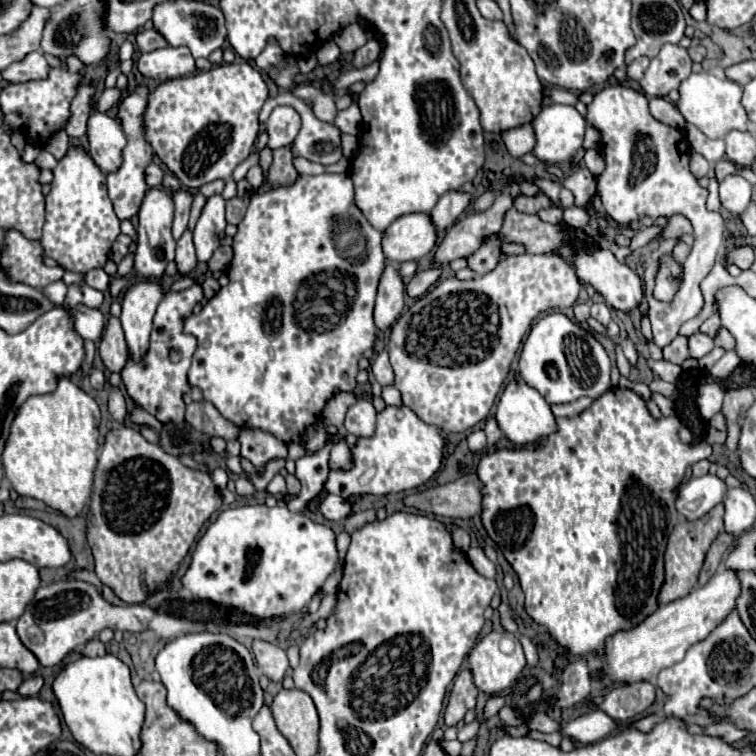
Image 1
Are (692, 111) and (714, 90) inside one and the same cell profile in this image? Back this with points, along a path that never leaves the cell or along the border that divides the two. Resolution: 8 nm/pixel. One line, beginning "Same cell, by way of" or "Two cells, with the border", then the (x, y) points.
Same cell, by way of (704, 103)

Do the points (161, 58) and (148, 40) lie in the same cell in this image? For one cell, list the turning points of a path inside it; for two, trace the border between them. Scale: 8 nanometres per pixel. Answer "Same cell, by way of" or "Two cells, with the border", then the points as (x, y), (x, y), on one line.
Two cells, with the border (137, 53), (148, 53), (151, 51), (155, 51), (155, 49), (162, 49), (168, 47), (169, 45)

